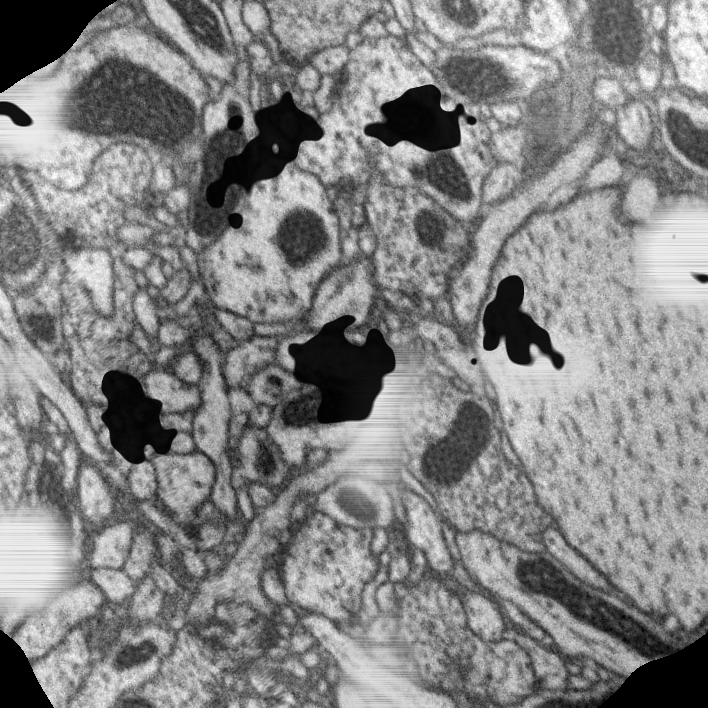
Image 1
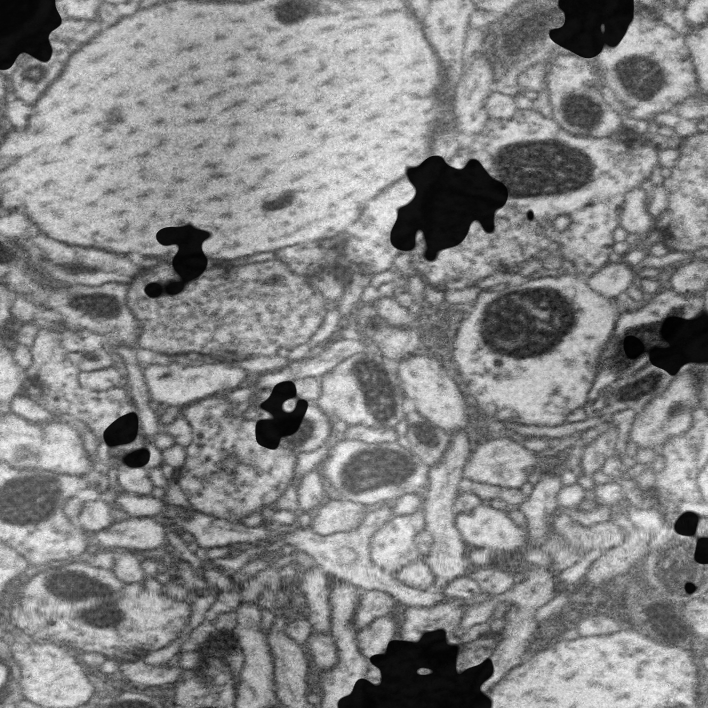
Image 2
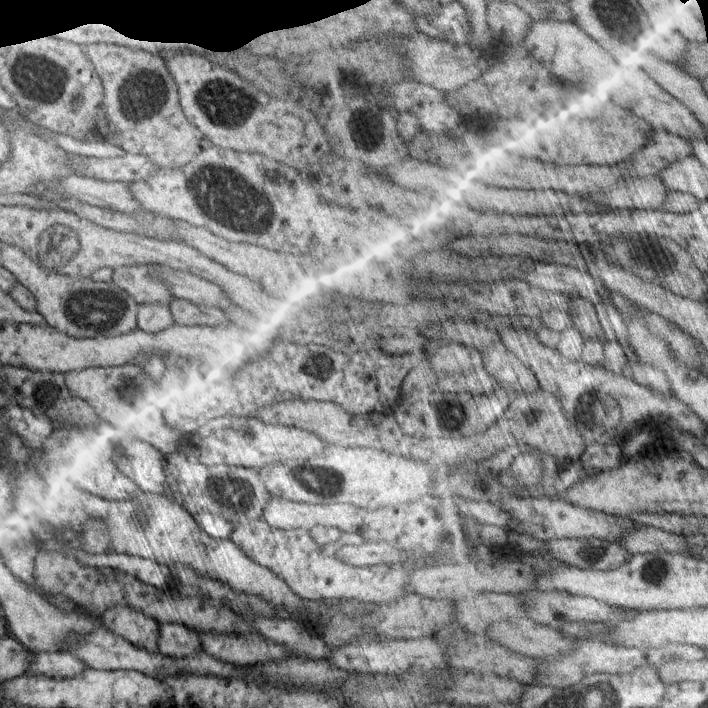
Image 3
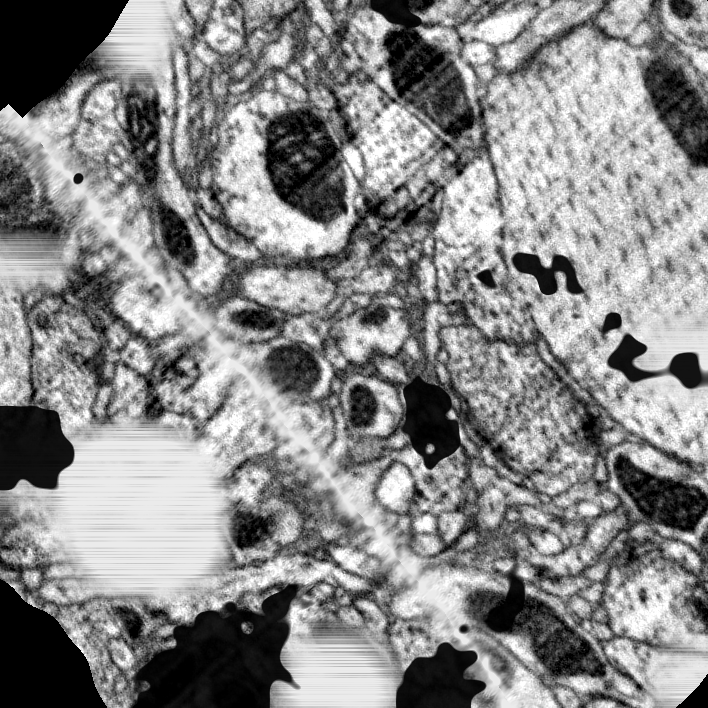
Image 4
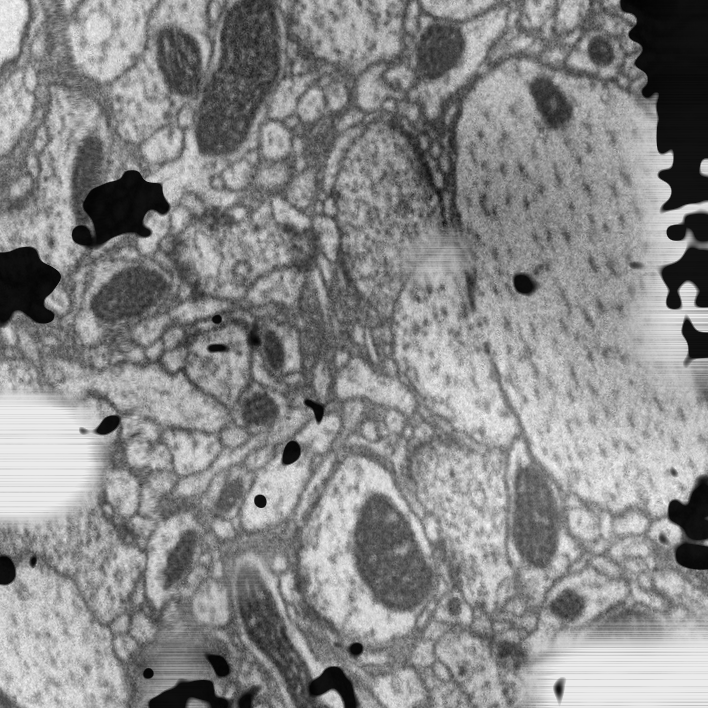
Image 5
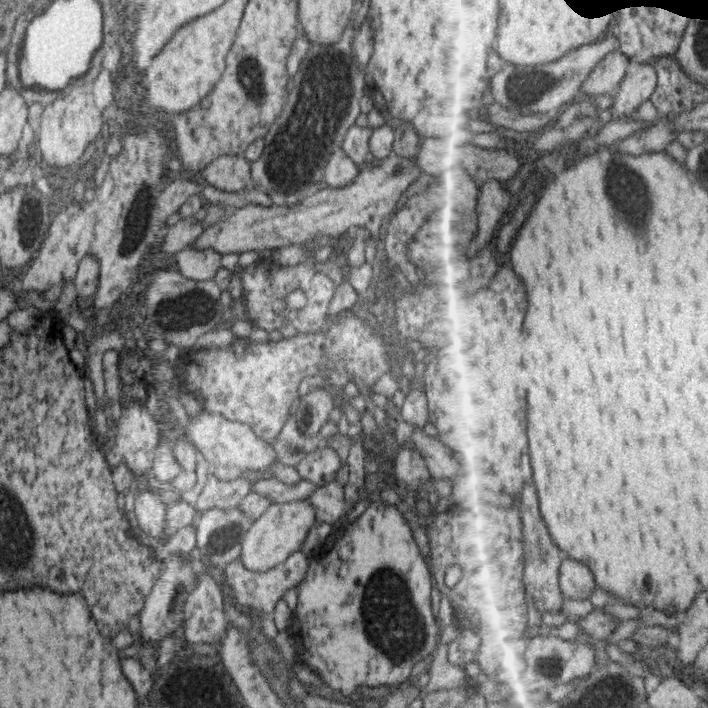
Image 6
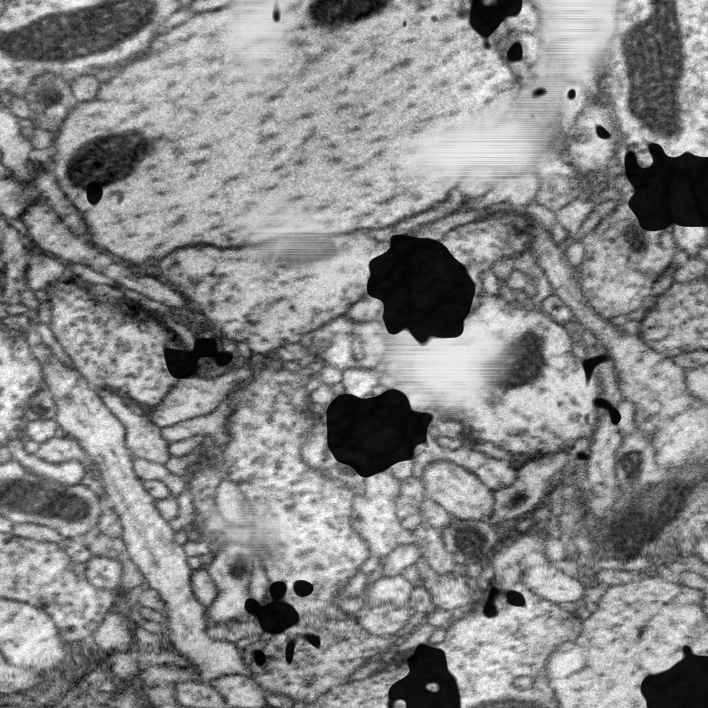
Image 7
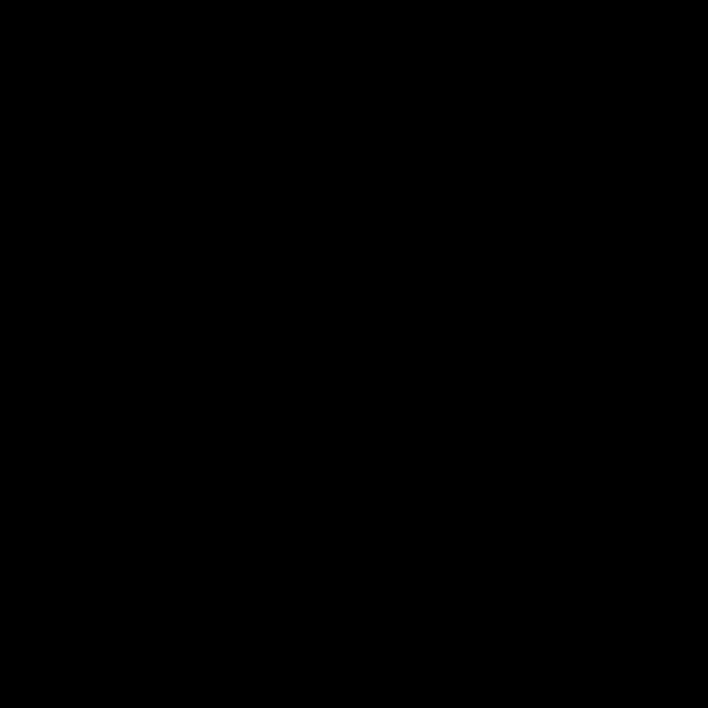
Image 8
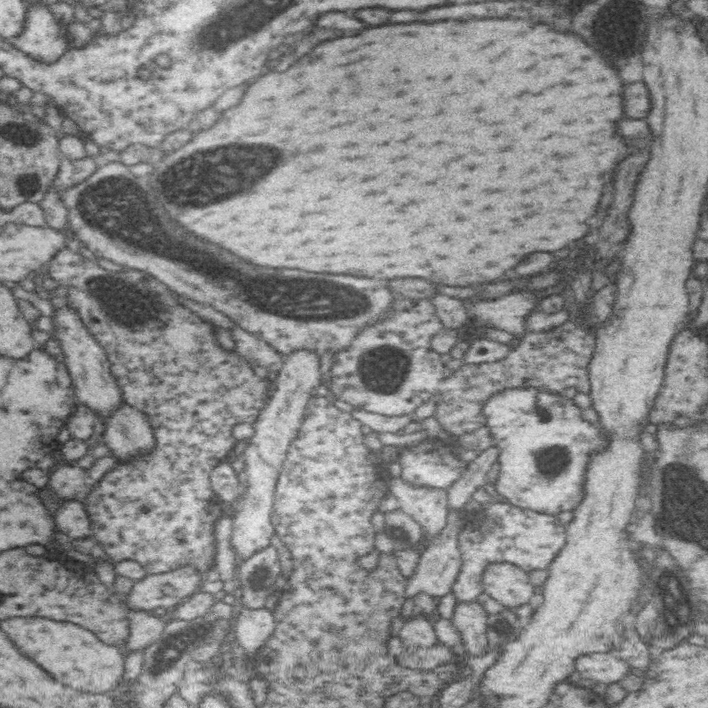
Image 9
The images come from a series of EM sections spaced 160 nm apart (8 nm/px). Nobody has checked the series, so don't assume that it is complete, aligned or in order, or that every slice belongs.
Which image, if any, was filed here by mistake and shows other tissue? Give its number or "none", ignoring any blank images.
3

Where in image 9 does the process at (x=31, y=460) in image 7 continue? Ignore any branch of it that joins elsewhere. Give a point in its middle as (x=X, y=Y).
(x=73, y=520)

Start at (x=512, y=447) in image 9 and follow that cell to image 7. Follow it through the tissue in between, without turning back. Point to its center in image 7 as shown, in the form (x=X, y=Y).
(x=510, y=375)

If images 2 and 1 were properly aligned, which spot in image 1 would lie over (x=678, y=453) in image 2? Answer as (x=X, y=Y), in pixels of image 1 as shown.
(x=108, y=182)

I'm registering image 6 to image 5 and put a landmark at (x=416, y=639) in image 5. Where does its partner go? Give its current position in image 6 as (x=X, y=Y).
(x=412, y=693)

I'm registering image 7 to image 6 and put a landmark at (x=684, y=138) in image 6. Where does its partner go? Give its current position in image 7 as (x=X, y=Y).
(x=19, y=122)

